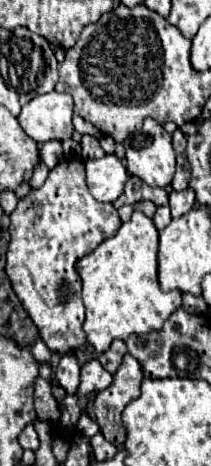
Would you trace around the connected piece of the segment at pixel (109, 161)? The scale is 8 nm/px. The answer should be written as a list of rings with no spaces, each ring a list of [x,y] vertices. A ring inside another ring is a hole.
[[[105,154],[99,160],[87,160],[85,174],[89,192],[99,202],[115,202],[123,194],[123,186],[129,180],[127,168],[115,154]]]

